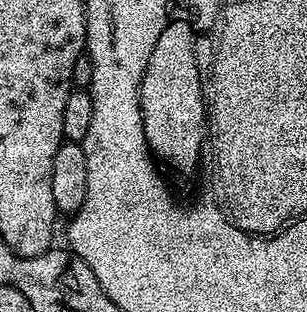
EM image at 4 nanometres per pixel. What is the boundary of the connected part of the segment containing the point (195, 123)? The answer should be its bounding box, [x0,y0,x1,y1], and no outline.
[138,18,208,171]

